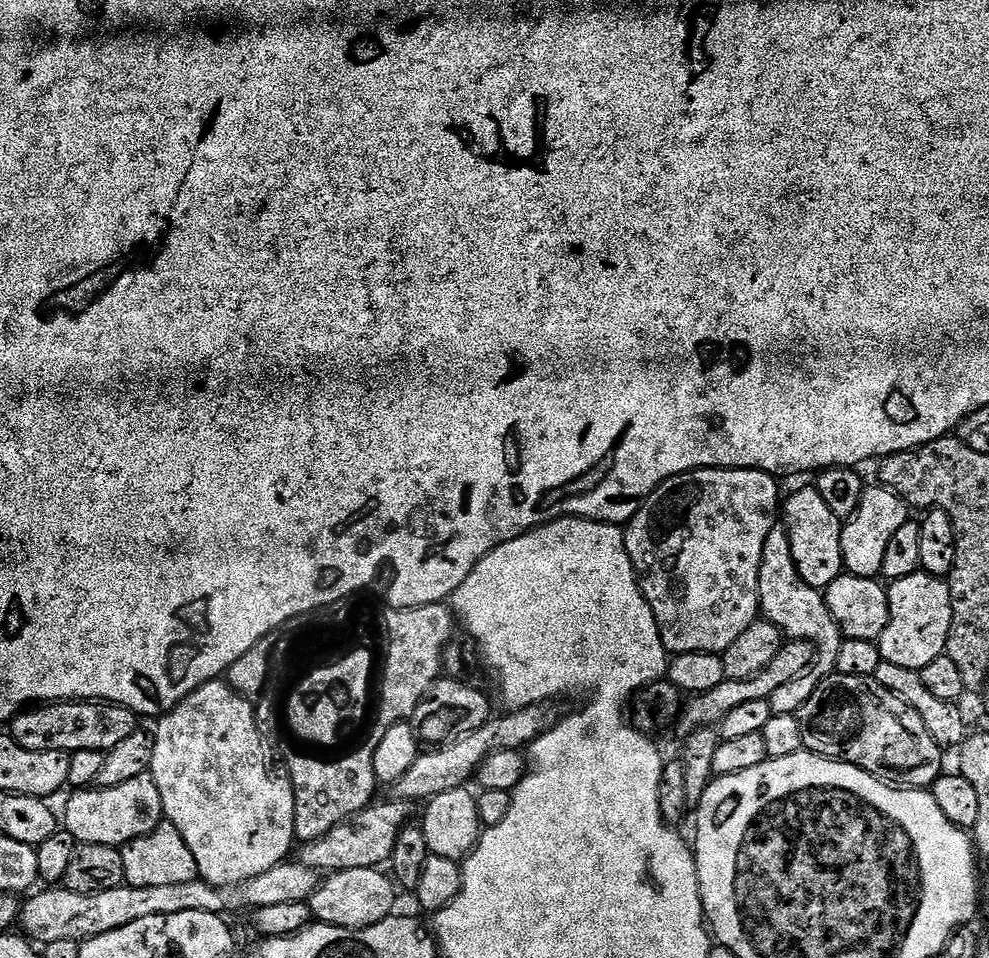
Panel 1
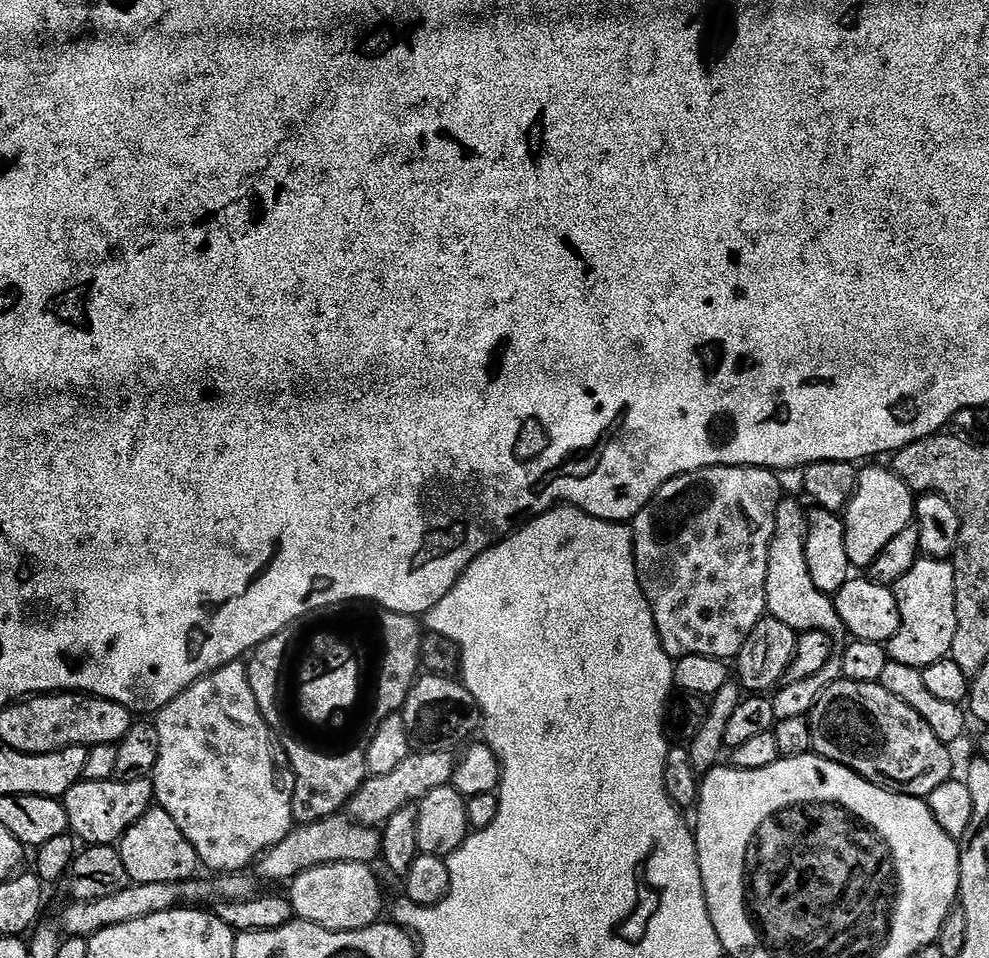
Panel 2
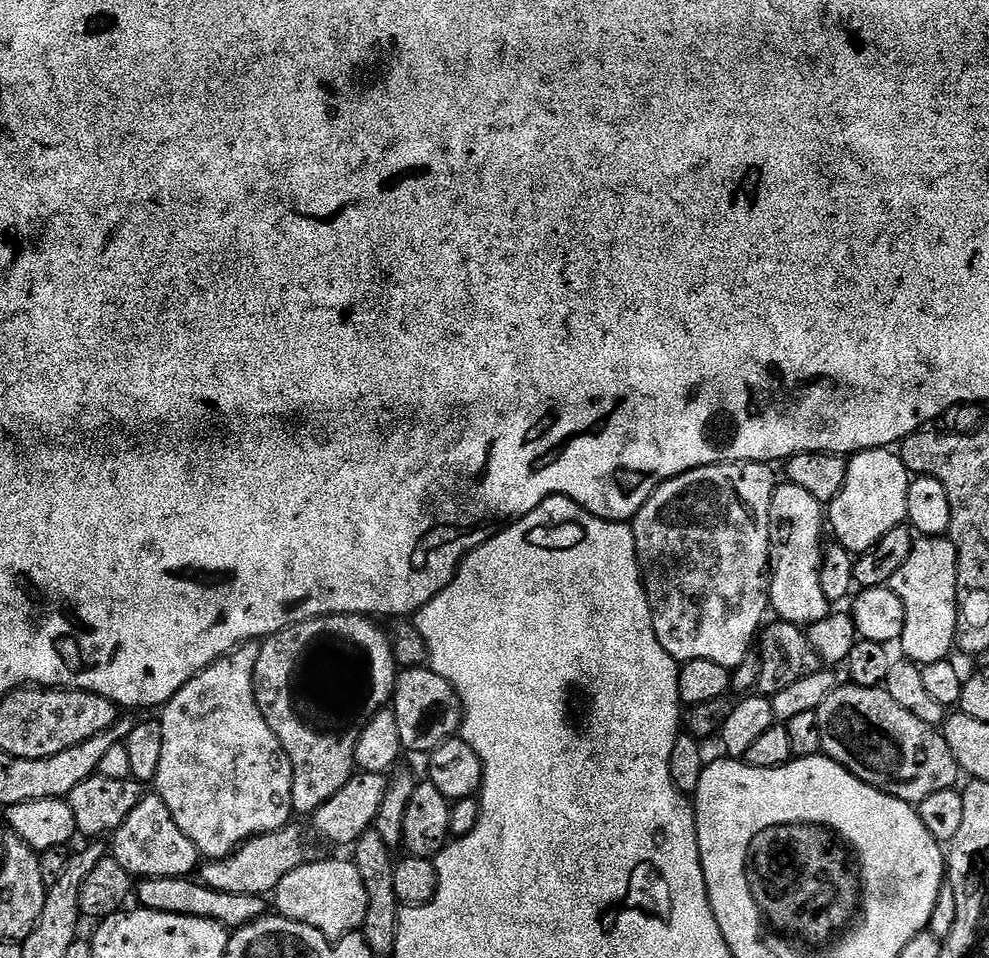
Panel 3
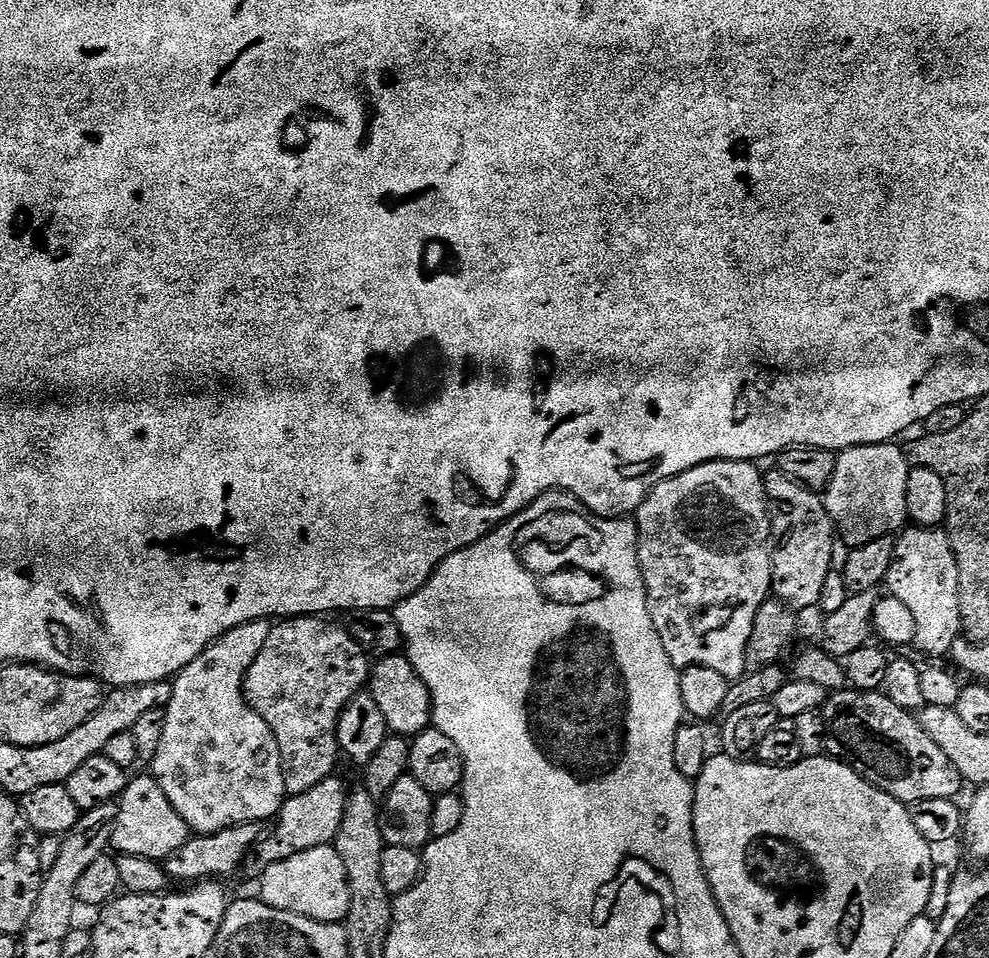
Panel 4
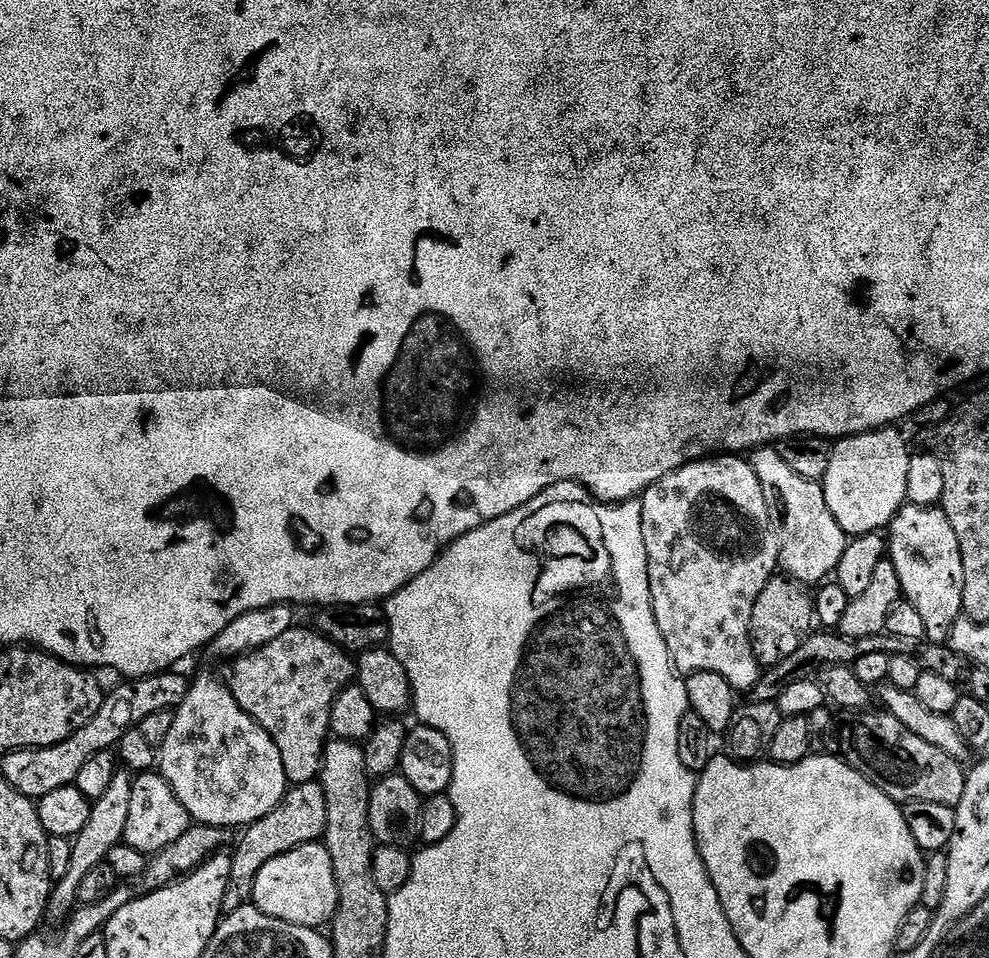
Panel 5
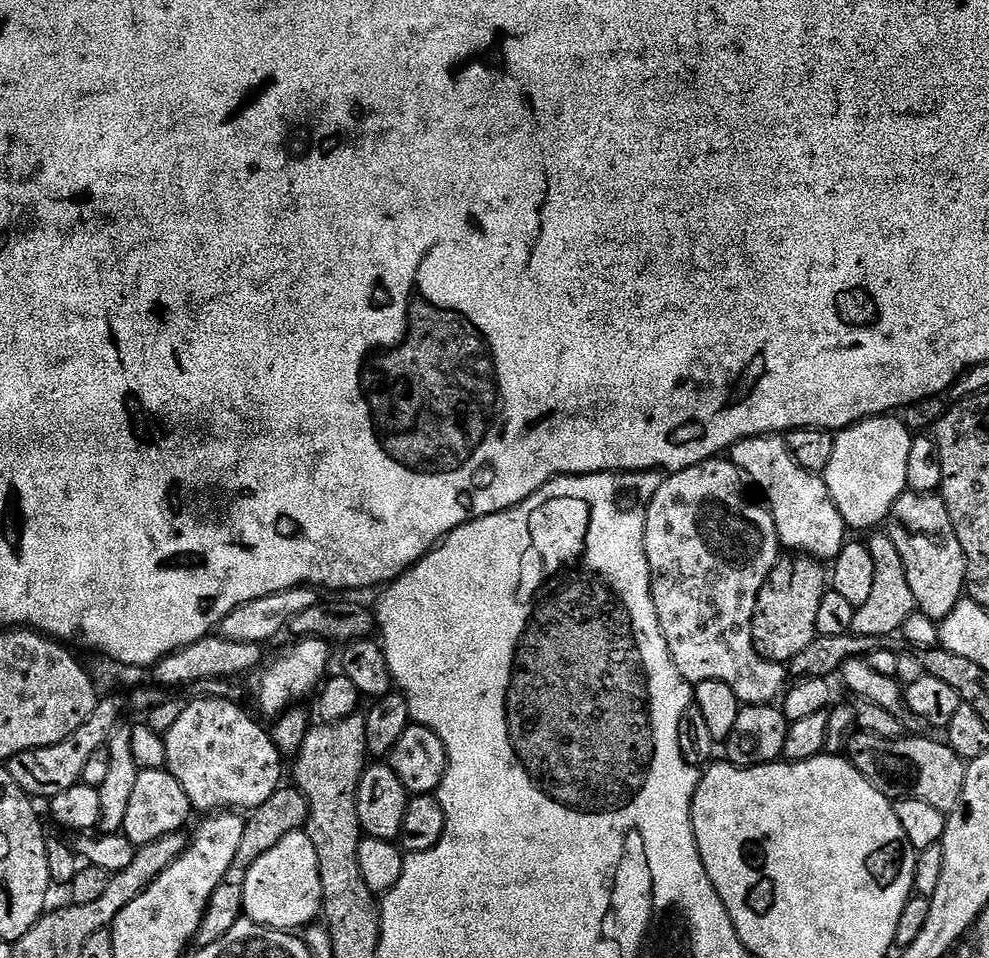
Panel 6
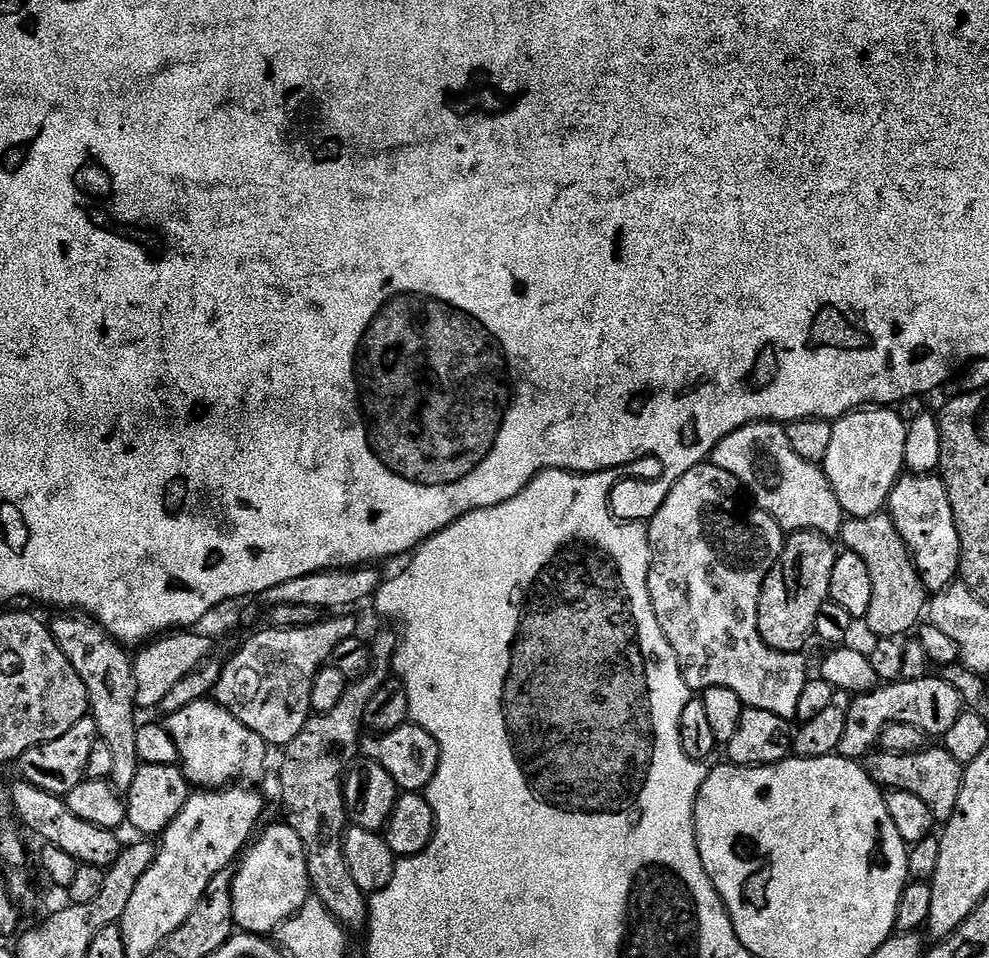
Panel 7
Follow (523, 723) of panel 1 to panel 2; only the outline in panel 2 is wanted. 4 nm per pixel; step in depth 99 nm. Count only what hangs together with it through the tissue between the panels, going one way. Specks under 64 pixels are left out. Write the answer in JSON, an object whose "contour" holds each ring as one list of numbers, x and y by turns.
{"contour":[[428,746,420,750,424,752,412,750,409,751,408,757,398,762,398,766,394,766,394,770,390,770,388,774,369,775,346,805,351,819,358,824,382,826,394,813,413,802,420,801,430,790,443,784,451,784,457,757,443,752,444,750,440,746]]}

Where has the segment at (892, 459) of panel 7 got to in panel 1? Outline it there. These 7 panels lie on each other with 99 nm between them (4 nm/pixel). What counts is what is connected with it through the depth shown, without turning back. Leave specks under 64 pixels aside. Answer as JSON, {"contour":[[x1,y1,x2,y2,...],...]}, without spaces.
{"contour":[[883,486,875,487,865,487,862,502,858,502,858,510,849,520,843,521,840,530,842,558,849,576,879,577,890,537,910,518,909,505,905,504,904,499,896,491]]}

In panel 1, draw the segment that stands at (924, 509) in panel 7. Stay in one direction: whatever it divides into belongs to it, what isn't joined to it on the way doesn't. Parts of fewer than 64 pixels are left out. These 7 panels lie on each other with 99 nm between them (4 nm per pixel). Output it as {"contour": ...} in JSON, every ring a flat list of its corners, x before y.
{"contour":[[923,570,910,574,910,578,898,578,887,585,890,618,880,639,880,658,894,662,894,666,906,666,906,670,920,672,934,658,945,655,950,635,952,599,947,579,931,576]]}

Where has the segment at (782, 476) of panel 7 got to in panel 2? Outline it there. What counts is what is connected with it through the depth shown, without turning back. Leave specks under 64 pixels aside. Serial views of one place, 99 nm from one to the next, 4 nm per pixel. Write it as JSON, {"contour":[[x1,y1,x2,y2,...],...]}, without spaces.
{"contour":[[781,499,774,518,774,534,768,551,766,570,767,615,786,622,797,633,809,632,818,628,833,638,845,635,842,618,838,618,836,605,829,593,814,586,810,578,810,566,806,566,806,538,808,537,808,518,806,508,796,500]]}

